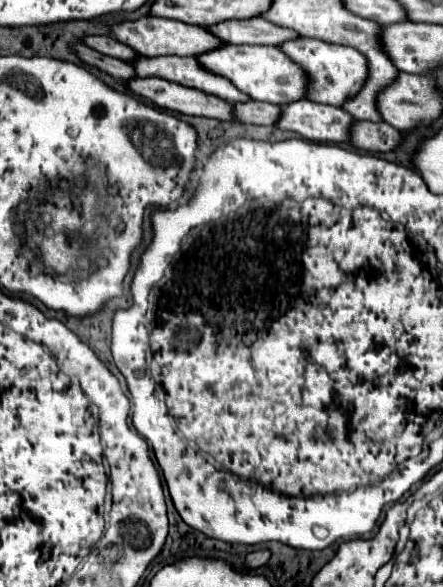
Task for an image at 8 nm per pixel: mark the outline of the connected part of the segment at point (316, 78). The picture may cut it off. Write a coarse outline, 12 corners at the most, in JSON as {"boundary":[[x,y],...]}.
{"boundary":[[297,37],[283,49],[307,69],[307,99],[341,107],[367,77],[351,47]]}

